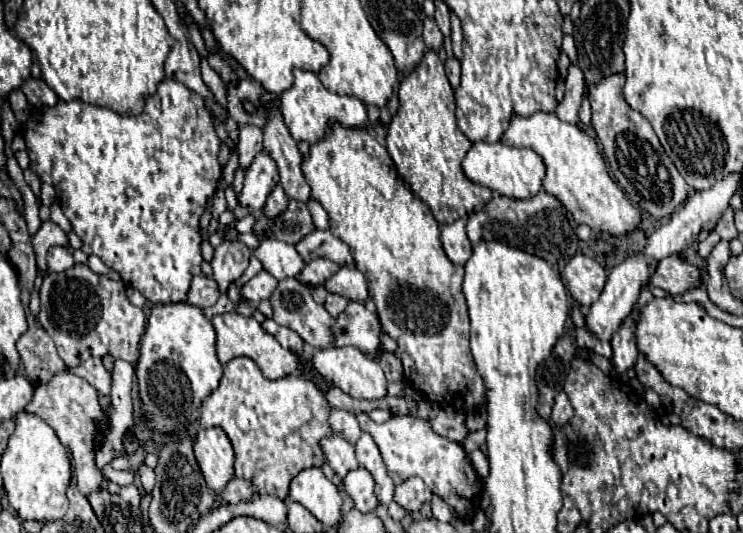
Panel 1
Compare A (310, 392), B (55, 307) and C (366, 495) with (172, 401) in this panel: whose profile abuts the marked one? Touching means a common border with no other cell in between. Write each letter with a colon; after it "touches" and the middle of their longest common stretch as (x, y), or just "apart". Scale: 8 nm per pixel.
A: touches (209, 393)
B: touches (141, 339)
C: apart

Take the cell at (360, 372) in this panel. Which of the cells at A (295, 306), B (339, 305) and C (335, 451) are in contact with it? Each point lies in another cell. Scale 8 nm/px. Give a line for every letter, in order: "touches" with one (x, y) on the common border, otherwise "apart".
A: touches (322, 349)
B: apart
C: apart

